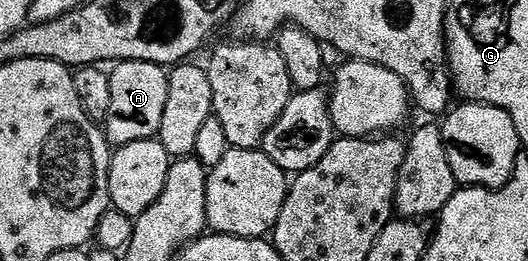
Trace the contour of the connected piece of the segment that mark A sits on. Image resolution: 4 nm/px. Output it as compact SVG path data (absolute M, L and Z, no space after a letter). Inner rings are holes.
M121 60L110 72L110 106L108 117L102 122L106 129L109 145L119 146L130 142L151 140L159 133L162 126L162 110L166 110L166 94L168 93L168 72L159 64L142 62L141 60Z

